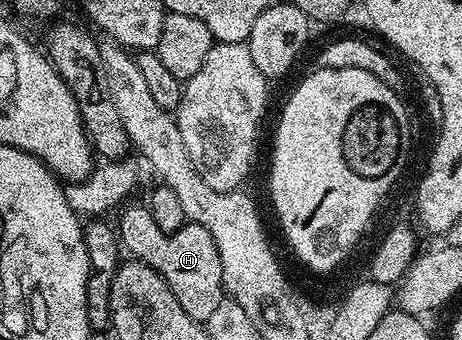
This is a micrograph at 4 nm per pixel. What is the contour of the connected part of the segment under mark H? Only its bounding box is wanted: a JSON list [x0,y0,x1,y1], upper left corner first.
[115,205,227,324]

